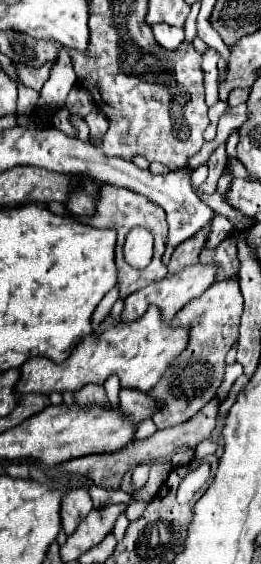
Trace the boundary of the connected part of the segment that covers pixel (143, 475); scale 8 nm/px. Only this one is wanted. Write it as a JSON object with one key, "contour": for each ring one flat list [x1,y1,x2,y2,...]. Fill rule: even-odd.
{"contour":[[140,464,140,466,134,468,134,472,132,472,132,488,134,488,132,500,134,500,134,494,146,484,146,480,148,480,148,470,150,470,148,464]]}

